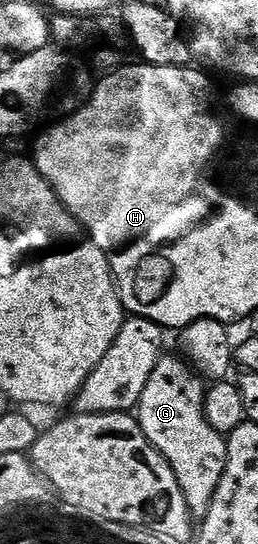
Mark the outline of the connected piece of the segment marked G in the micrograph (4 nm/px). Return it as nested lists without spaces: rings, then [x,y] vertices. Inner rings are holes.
[[[160,356],[145,391],[137,406],[137,420],[141,431],[149,439],[151,446],[173,467],[177,483],[185,495],[185,503],[191,509],[192,518],[202,519],[213,503],[217,483],[225,471],[227,439],[224,434],[213,431],[203,414],[204,378],[191,367],[182,356]]]

